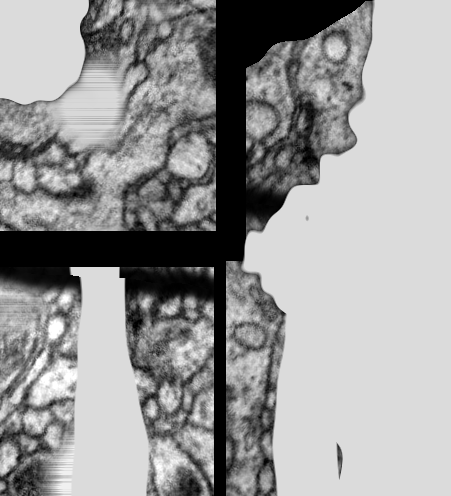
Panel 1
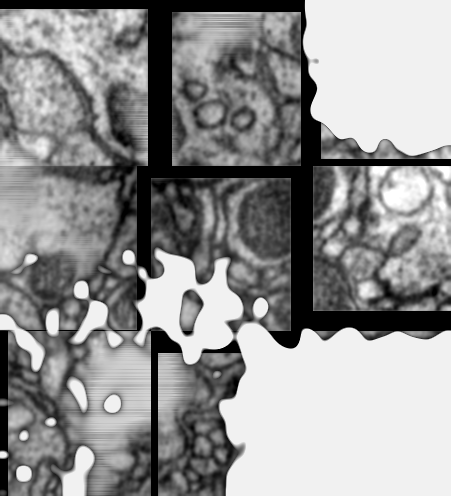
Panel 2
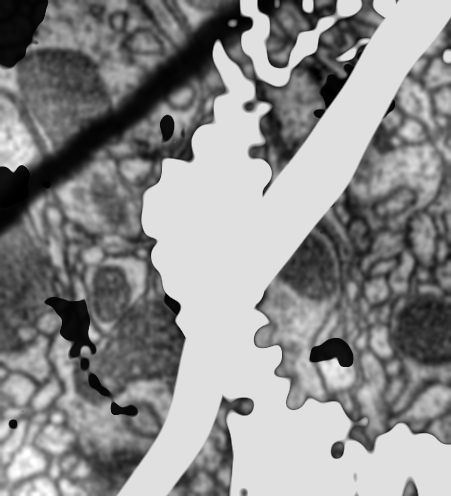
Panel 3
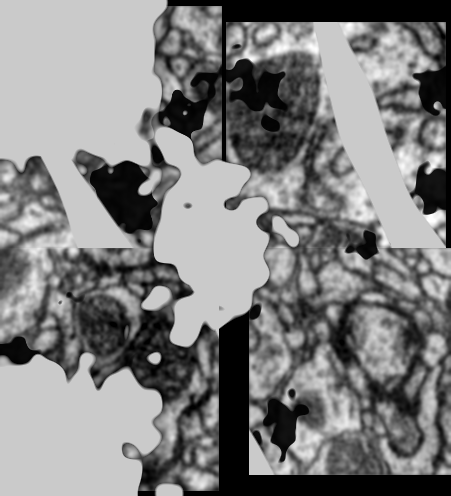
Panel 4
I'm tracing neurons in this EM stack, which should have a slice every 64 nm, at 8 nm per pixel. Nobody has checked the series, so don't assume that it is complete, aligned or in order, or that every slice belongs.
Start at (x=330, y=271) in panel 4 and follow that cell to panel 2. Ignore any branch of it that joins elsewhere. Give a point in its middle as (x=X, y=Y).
(x=296, y=118)

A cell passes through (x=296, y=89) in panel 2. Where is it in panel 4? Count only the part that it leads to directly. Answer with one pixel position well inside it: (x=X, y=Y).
(x=275, y=264)

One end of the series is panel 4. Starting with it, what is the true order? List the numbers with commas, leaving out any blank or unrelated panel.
4, 1, 3, 2

